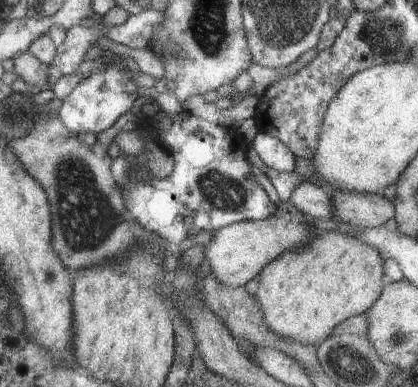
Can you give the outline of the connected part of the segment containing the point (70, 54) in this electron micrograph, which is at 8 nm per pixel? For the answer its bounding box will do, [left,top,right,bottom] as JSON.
[51,23,109,75]

